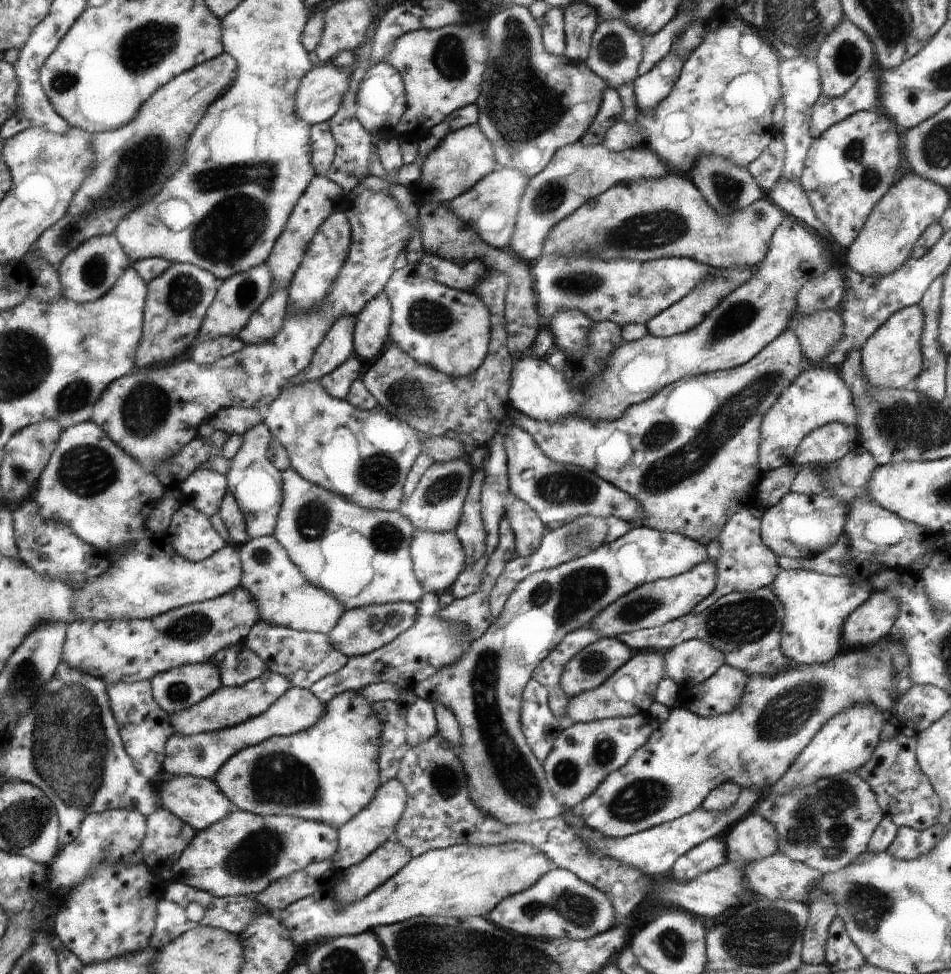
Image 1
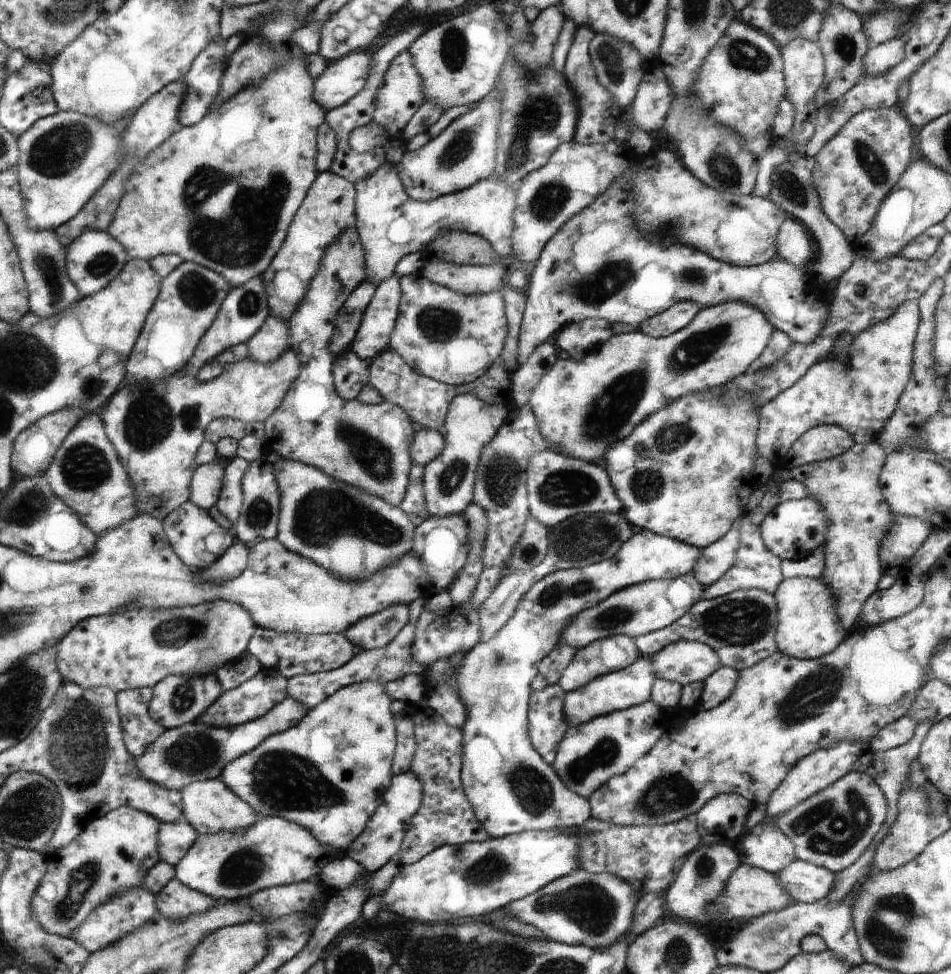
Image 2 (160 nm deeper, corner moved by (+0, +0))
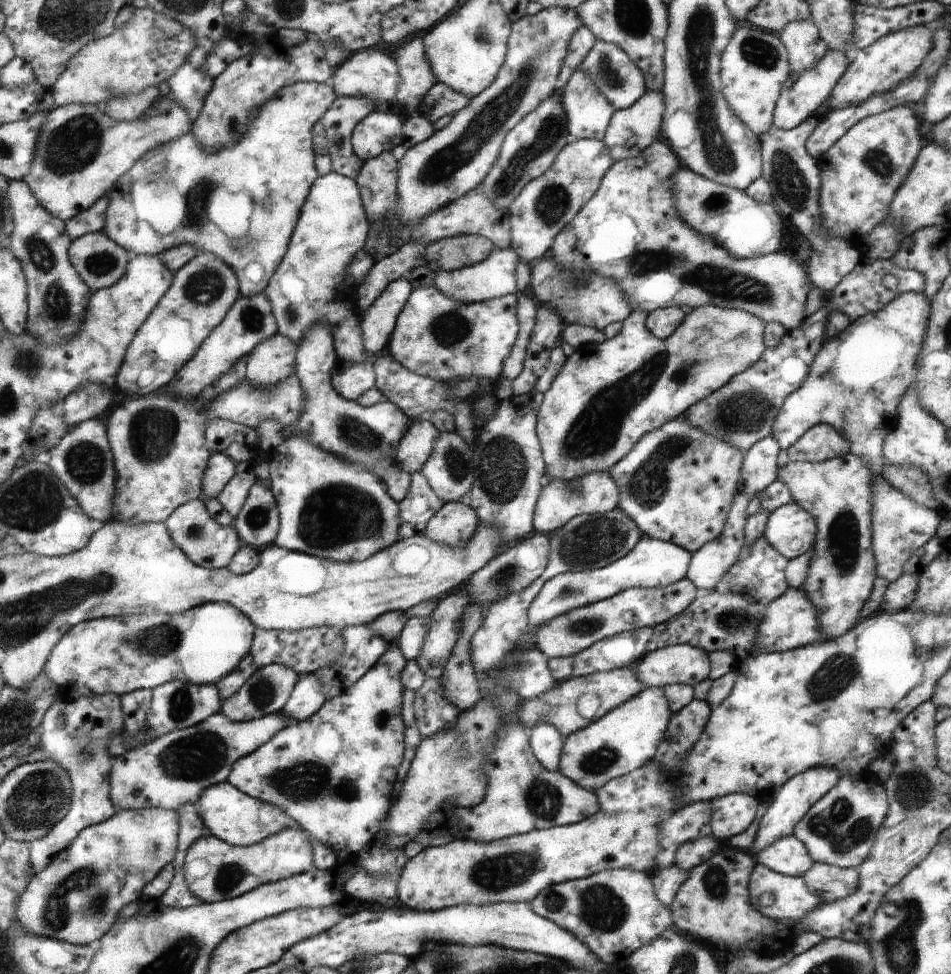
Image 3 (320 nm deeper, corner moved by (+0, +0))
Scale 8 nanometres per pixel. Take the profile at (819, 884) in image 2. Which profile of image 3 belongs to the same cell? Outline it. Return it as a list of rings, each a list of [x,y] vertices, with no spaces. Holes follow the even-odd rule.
[[[816,863],[806,873],[808,888],[819,894],[826,903],[845,899],[854,894],[859,885],[859,872],[853,868],[840,868],[826,863]]]

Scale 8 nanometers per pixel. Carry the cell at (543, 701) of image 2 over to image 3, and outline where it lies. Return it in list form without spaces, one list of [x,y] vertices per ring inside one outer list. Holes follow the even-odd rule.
[[[548,723],[537,724],[529,731],[529,742],[538,762],[549,771],[558,771],[561,750],[565,741],[563,734]]]

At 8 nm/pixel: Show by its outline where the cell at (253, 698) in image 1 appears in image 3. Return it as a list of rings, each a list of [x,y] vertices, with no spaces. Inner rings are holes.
[[[276,663],[257,668],[236,694],[222,702],[220,713],[233,721],[244,722],[282,712],[300,680],[301,675],[288,665]]]

